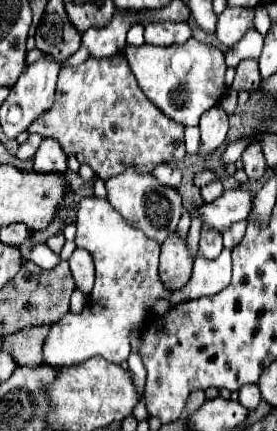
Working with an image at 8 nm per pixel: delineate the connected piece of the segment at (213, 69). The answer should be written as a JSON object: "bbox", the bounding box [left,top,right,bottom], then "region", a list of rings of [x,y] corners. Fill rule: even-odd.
{"bbox":[122,37,224,127],"region":[[[190,37],[186,43],[170,45],[170,47],[154,47],[154,45],[126,45],[122,49],[140,89],[146,93],[150,101],[154,101],[170,119],[190,127],[198,125],[198,119],[204,111],[220,103],[224,93],[224,53],[216,47],[204,45]]]}

